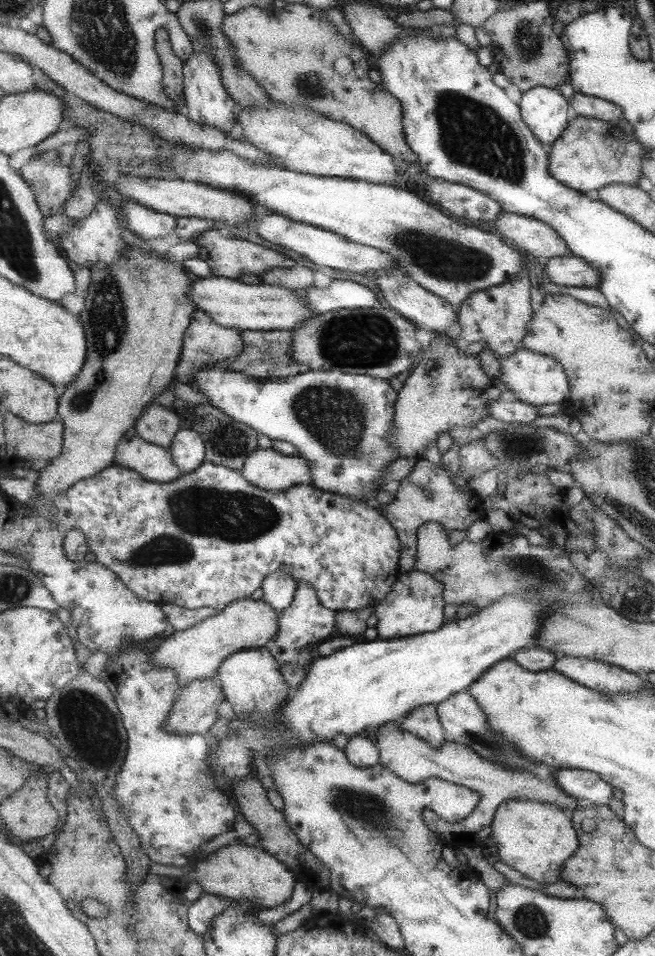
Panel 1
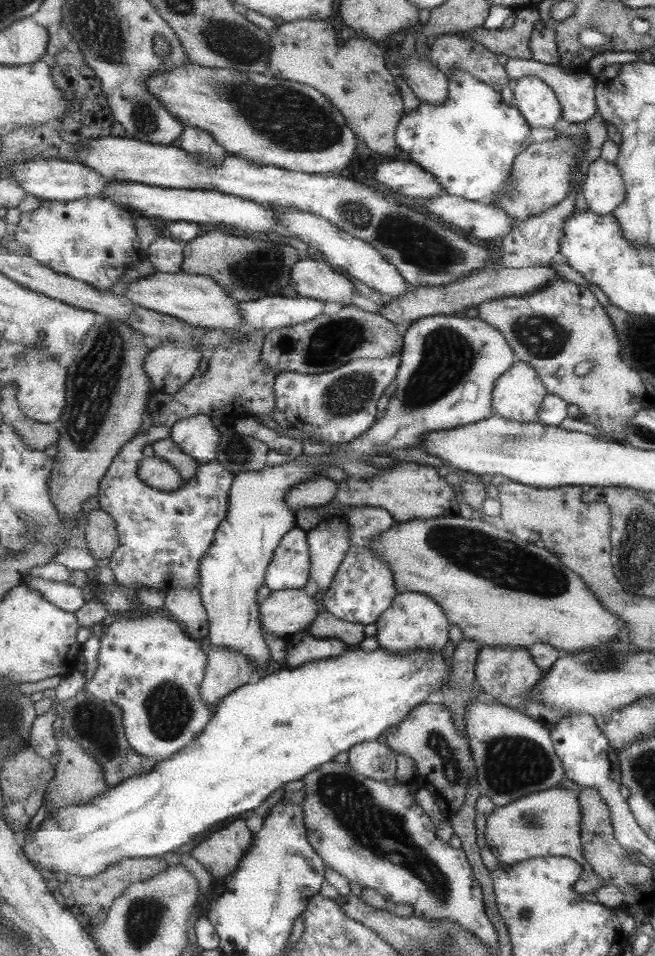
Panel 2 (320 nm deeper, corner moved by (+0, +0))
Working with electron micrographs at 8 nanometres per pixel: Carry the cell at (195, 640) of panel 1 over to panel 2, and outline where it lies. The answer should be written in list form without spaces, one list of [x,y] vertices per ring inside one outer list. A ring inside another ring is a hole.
[[[303,589],[272,591],[259,606],[263,632],[279,638],[308,631],[320,615],[317,598]]]

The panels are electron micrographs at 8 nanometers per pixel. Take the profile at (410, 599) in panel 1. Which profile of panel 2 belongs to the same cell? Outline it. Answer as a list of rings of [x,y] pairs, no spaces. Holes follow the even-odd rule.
[[[399,593],[394,604],[389,607],[376,623],[376,638],[382,648],[391,653],[413,654],[416,650],[430,649],[442,652],[449,642],[449,619],[442,606],[426,593]]]

